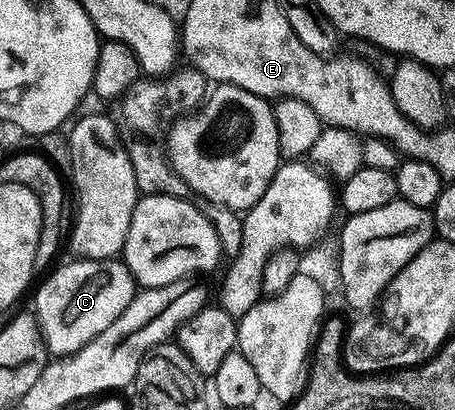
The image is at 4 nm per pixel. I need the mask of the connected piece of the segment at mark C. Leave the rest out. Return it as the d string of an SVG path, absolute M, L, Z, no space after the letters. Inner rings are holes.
M72 259L69 260L70 263L66 263L60 266L56 271L51 270L44 278L44 283L39 287L35 297L34 297L34 316L38 320L38 327L41 329L42 339L46 343L47 350L54 354L55 356L61 357L64 355L71 355L79 351L88 341L94 340L97 336L100 335L105 329L108 329L109 325L112 325L116 318L120 317L120 313L124 311L134 299L134 296L137 294L138 287L134 281L134 275L130 270L127 269L125 263L120 259Z

